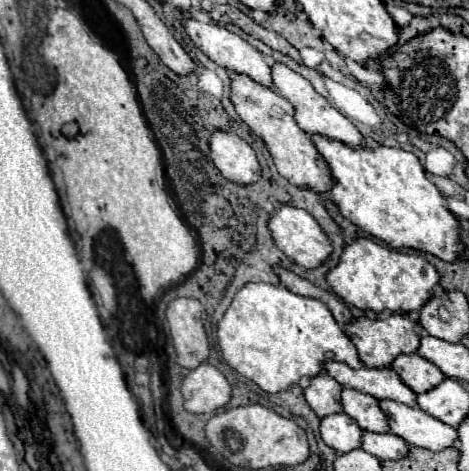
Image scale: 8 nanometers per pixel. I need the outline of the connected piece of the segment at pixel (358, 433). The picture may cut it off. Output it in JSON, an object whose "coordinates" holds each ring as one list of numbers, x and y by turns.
{"coordinates":[[335,413,321,419,321,439,337,453,349,453,361,447,363,429,349,415]]}

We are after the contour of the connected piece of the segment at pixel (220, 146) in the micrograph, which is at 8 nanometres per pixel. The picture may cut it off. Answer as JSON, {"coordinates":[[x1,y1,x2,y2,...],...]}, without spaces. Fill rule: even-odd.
{"coordinates":[[233,133,211,135,211,157,221,175,237,185,253,185,261,179,261,165,247,141]]}

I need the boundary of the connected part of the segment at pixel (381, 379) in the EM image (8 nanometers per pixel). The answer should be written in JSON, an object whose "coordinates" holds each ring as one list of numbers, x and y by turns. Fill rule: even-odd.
{"coordinates":[[329,361,325,363,327,375,331,375,343,387,351,387,355,391,373,395,375,399,391,399,397,403,405,403,409,407,417,405,417,393,407,387,401,377,393,369,351,369,347,363]]}

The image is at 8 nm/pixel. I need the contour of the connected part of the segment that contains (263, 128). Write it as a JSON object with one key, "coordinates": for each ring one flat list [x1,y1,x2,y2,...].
{"coordinates":[[231,73,231,101,239,117,265,141,269,153,273,155,277,171,285,179,289,179,295,187,309,189,313,193,329,193,333,189,335,181,327,161,321,157,309,135,305,135,295,123,293,105,285,97,277,95,267,87,261,87,259,83,253,83,245,75]]}

